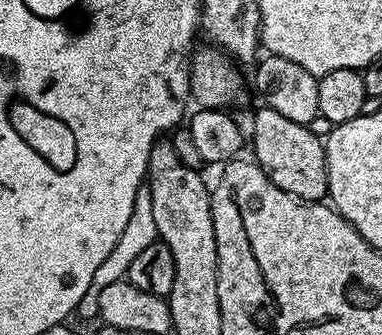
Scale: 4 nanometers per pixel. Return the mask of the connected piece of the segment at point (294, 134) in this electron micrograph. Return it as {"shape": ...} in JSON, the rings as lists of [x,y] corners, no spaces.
{"shape":[[[268,107],[253,117],[253,133],[251,129],[252,160],[284,193],[298,197],[301,201],[321,203],[326,200],[329,184],[327,183],[327,159],[325,158],[325,143],[319,136],[312,133],[309,125],[300,125],[294,120]]]}

